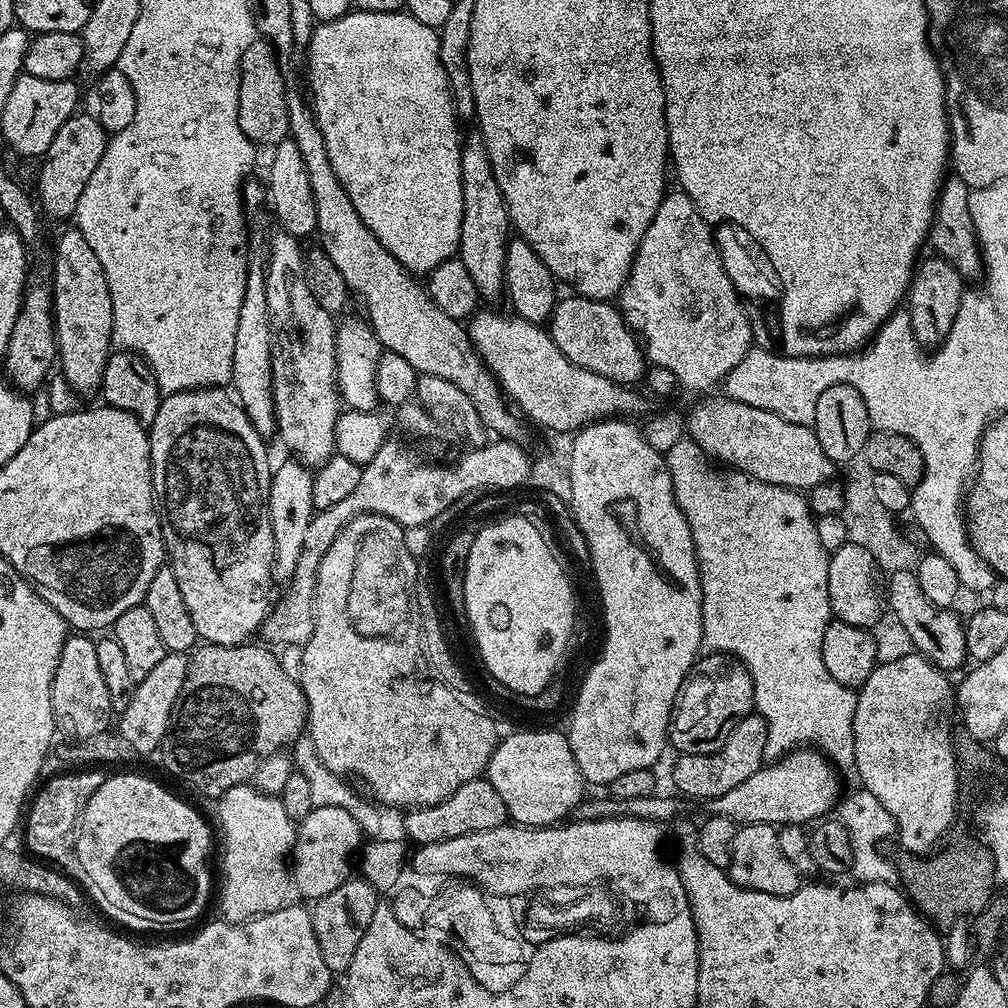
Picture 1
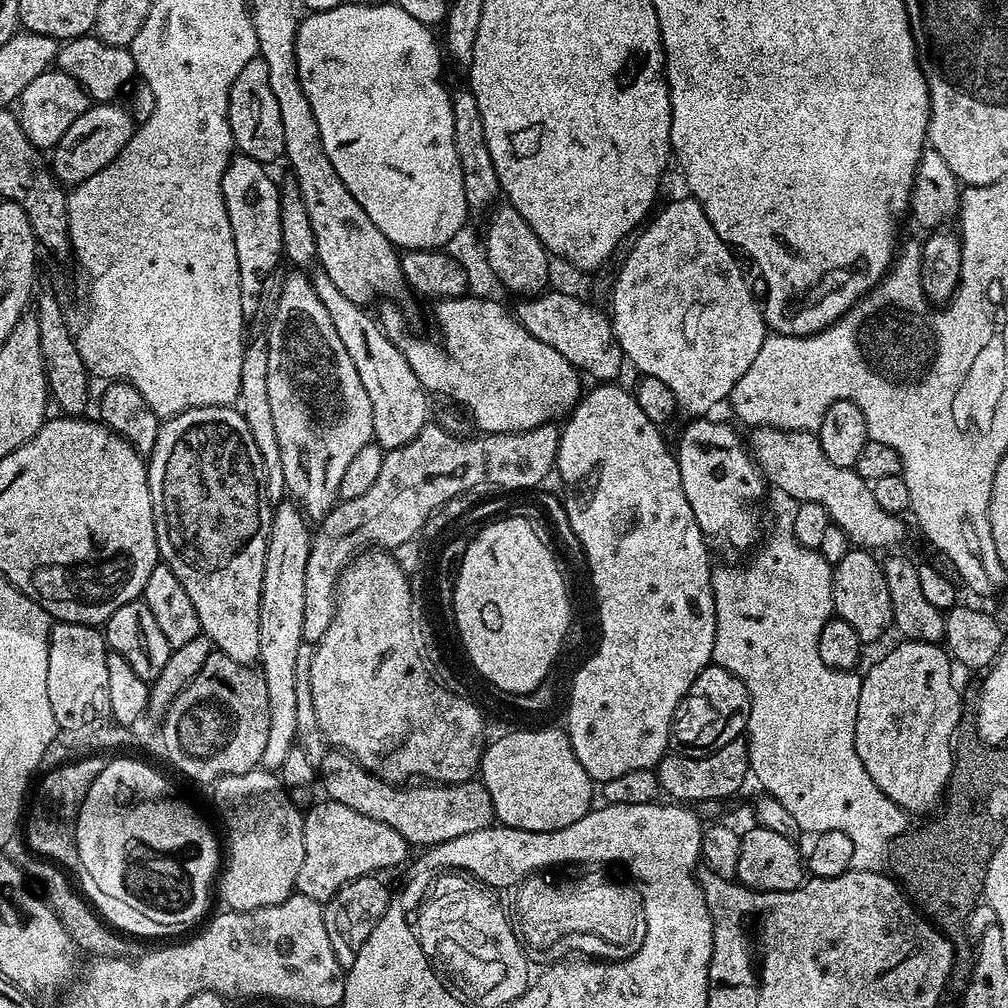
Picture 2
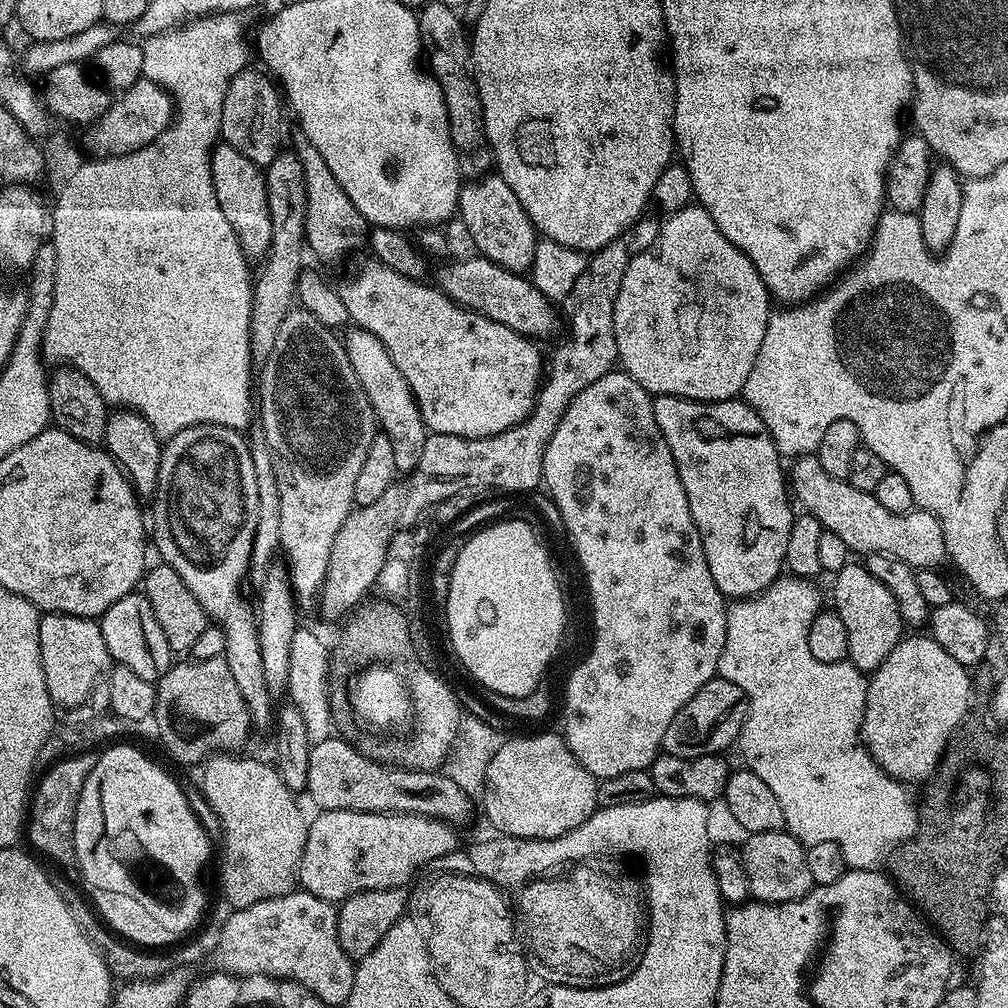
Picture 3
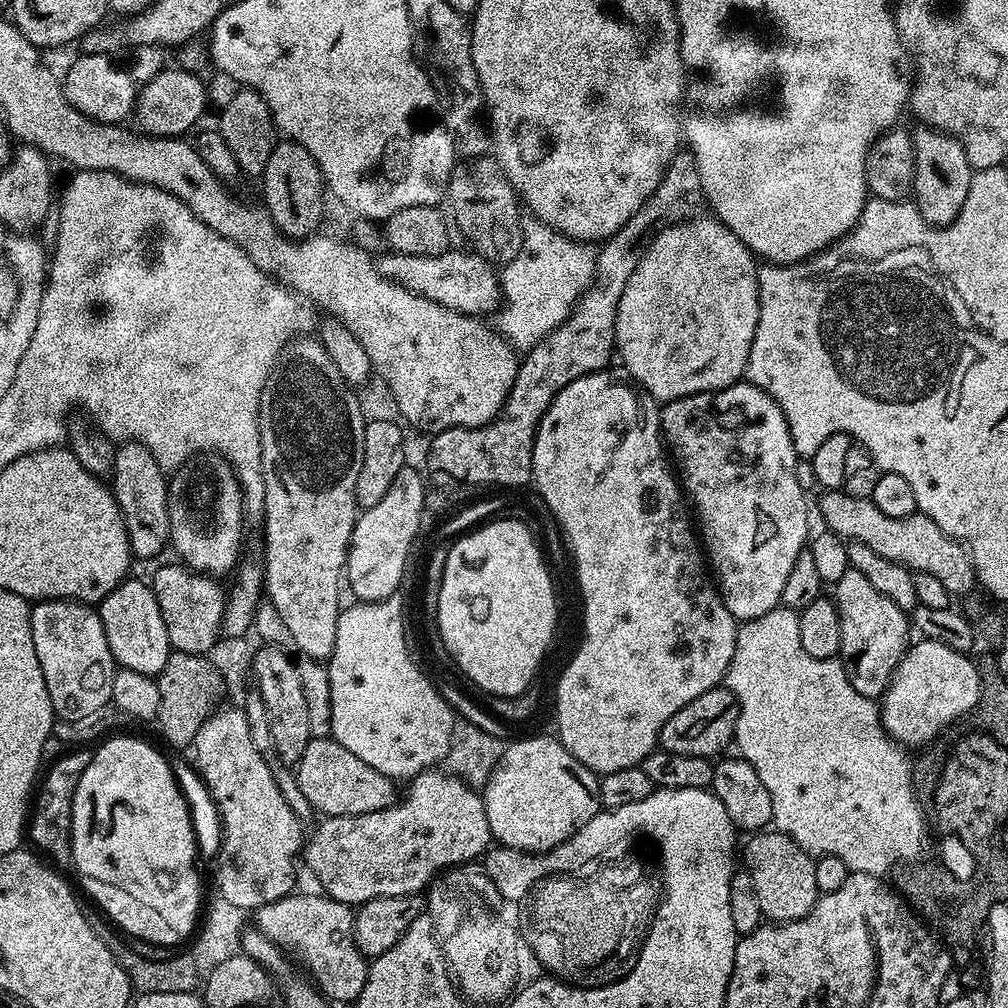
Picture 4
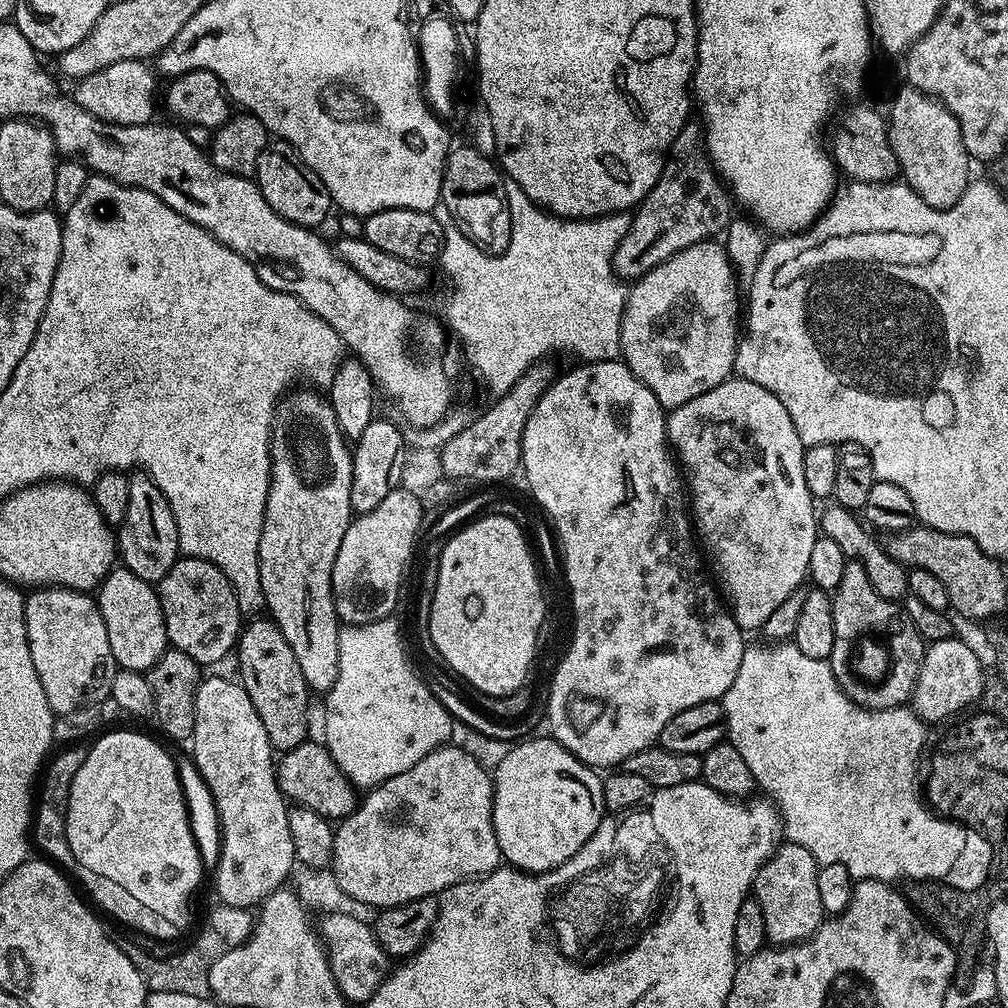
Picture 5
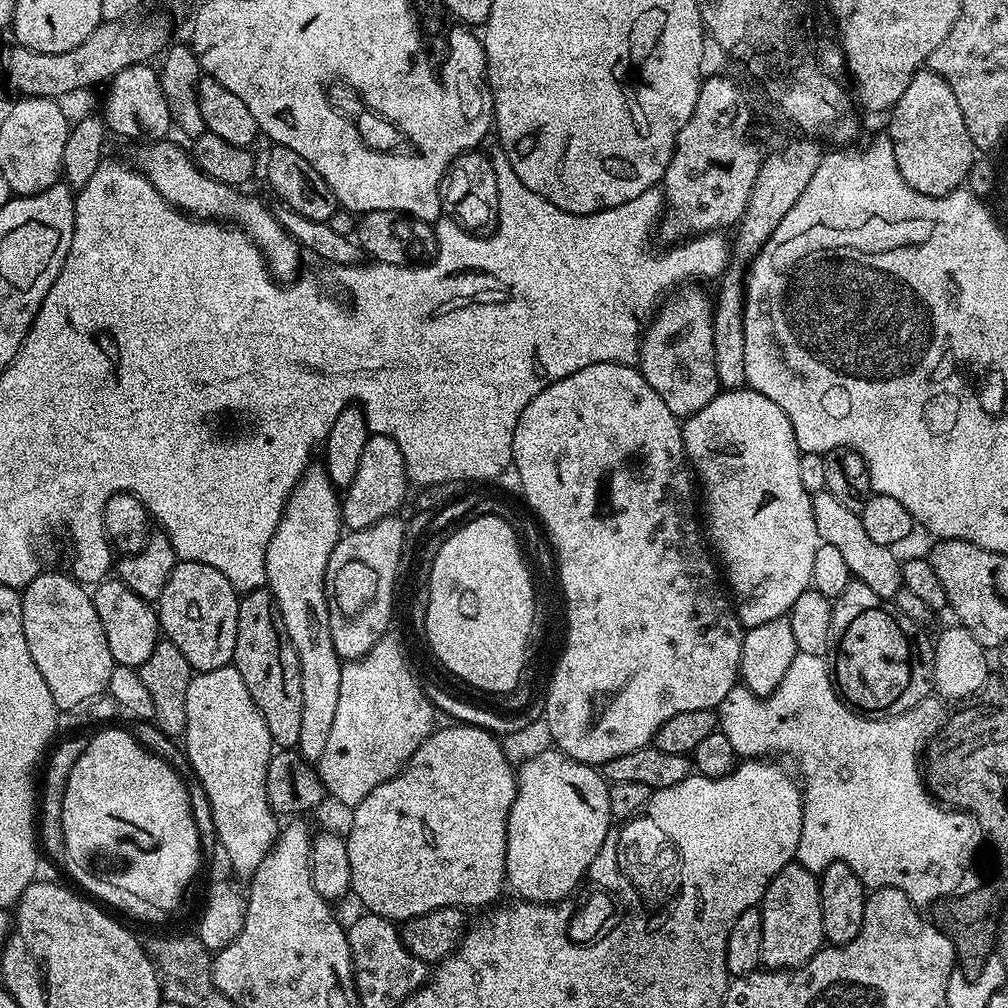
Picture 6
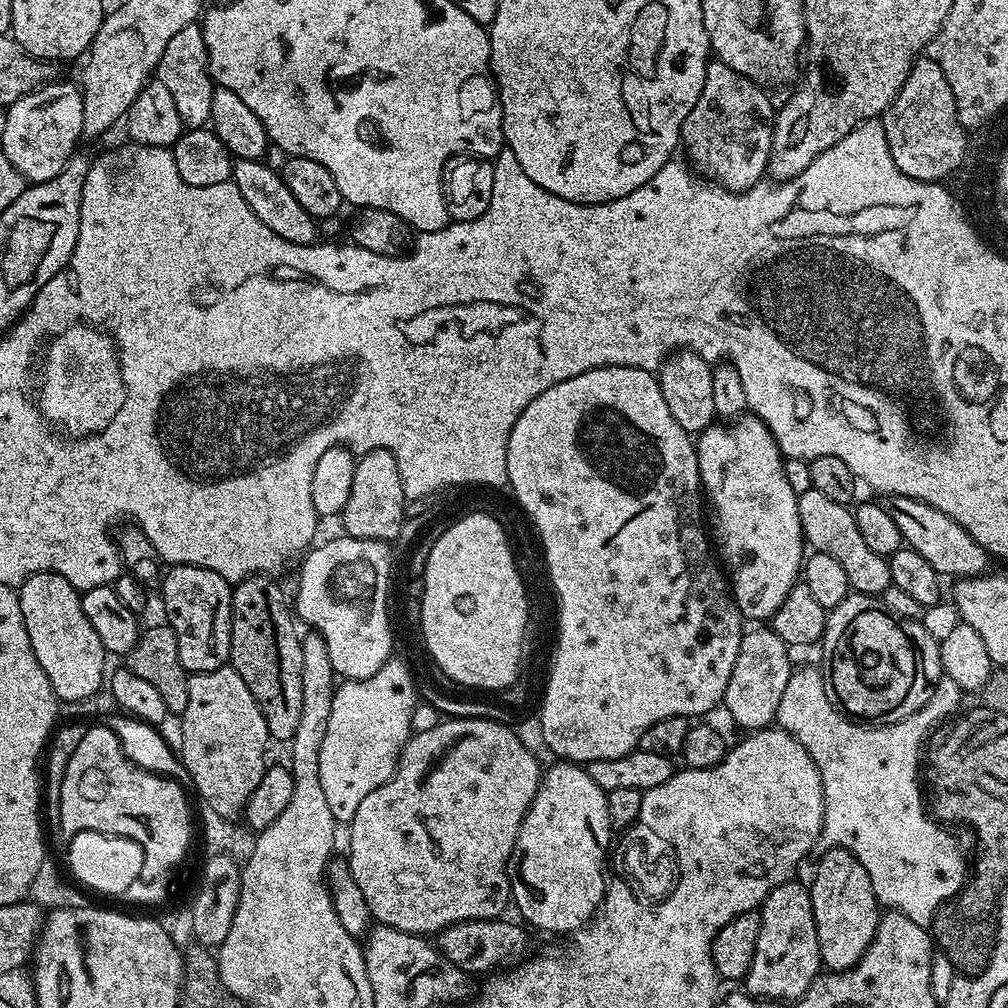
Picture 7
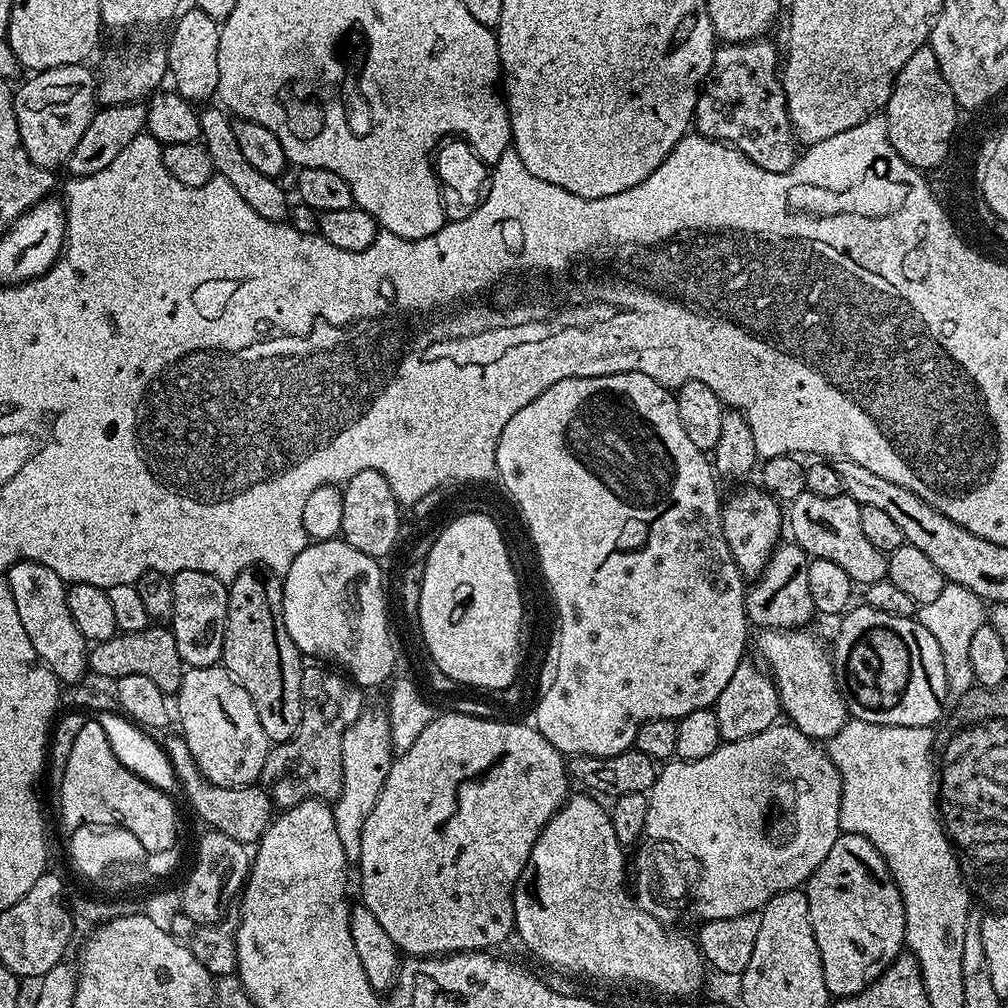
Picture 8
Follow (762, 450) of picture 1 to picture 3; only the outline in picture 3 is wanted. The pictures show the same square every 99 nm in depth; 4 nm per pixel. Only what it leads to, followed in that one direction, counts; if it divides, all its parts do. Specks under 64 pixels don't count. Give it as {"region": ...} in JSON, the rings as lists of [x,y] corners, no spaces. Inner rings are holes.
{"region":[[[801,454],[795,457],[793,464],[796,465],[790,468],[790,492],[795,503],[799,507],[801,504],[804,507],[801,509],[805,513],[817,516],[825,532],[838,534],[838,538],[842,538],[842,542],[846,542],[849,553],[864,552],[865,557],[886,556],[898,562],[906,562],[917,570],[921,568],[939,569],[940,563],[945,563],[948,560],[942,526],[938,522],[938,518],[934,518],[934,514],[919,510],[913,510],[906,514],[890,514],[890,510],[884,509],[873,493],[854,490],[854,486],[847,480],[830,478],[830,474],[826,474],[826,470],[822,470],[815,454]]]}

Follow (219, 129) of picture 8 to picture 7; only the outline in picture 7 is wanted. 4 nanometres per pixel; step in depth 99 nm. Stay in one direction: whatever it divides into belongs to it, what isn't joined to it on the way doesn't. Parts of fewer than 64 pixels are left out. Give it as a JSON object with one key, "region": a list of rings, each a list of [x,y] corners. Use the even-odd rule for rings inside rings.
{"region":[[[236,160],[232,165],[232,181],[236,183],[238,194],[246,198],[246,206],[258,214],[258,218],[278,238],[286,238],[286,242],[294,242],[298,246],[315,244],[318,240],[318,221],[315,216],[306,214],[301,204],[290,194],[290,186],[286,186],[283,175],[276,172],[264,160]]]}

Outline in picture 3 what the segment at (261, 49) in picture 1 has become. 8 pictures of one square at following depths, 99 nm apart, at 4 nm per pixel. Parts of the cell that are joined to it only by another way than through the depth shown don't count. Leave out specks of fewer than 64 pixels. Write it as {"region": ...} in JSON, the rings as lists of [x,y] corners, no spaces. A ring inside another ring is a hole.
{"region":[[[255,67],[243,68],[230,82],[226,90],[226,102],[222,102],[220,135],[223,143],[234,146],[234,150],[240,151],[241,154],[246,154],[250,162],[267,166],[270,162],[274,162],[274,158],[278,158],[278,154],[285,147],[285,109],[282,107],[281,93],[271,75]]]}

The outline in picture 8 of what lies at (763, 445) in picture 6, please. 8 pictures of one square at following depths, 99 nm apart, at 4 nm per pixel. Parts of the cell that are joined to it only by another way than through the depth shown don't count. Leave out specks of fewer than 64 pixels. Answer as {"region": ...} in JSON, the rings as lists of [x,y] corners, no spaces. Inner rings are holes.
{"region":[[[759,486],[744,488],[723,501],[720,520],[724,524],[724,537],[730,546],[730,554],[740,567],[741,573],[748,578],[759,577],[767,566],[772,551],[781,543],[780,524],[782,528],[781,505]]]}

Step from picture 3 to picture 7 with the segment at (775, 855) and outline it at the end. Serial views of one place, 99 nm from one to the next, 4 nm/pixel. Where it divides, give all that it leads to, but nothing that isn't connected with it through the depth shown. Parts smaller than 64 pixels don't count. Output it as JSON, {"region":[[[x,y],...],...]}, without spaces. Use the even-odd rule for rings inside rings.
{"region":[[[790,879],[782,886],[770,890],[758,911],[762,930],[758,930],[758,946],[754,946],[754,962],[750,962],[748,975],[742,984],[747,995],[762,1000],[791,1002],[802,998],[806,990],[821,975],[818,930],[814,926],[812,893],[807,887]]]}

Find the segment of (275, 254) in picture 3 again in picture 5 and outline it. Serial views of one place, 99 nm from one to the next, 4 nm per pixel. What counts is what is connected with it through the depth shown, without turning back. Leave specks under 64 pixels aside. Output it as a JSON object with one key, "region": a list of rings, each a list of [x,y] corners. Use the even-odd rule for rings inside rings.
{"region":[[[273,139],[264,147],[262,158],[258,158],[254,179],[262,190],[262,198],[274,206],[279,216],[298,226],[319,229],[328,211],[333,211],[334,205],[322,178],[318,178],[318,174],[314,174],[314,170],[302,162],[302,154],[298,154],[298,150],[294,150],[294,146],[285,140]]]}

